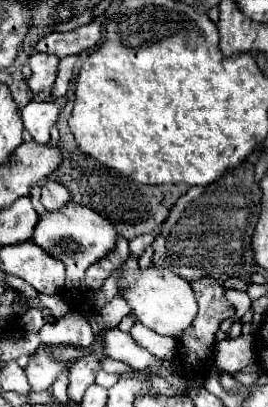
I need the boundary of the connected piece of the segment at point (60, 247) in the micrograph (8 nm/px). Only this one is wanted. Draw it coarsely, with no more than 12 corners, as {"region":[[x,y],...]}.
{"region":[[90,207],[40,215],[30,241],[66,265],[66,287],[114,249],[116,229]]}

